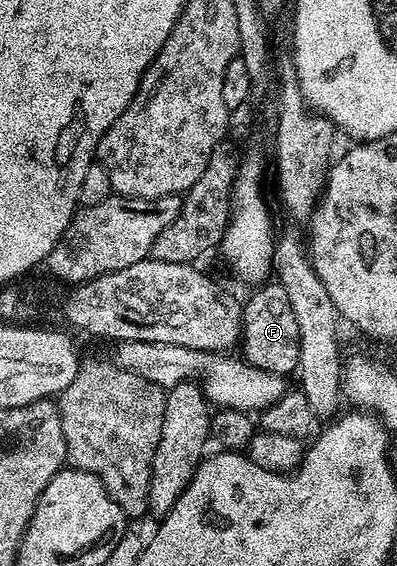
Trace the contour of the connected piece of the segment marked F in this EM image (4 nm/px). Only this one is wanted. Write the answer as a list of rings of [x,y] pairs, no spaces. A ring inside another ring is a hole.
[[[262,283],[255,289],[258,290],[250,298],[245,298],[242,307],[241,356],[249,365],[264,371],[293,374],[300,359],[300,326],[296,324],[296,314],[292,311],[288,294],[277,283]]]

